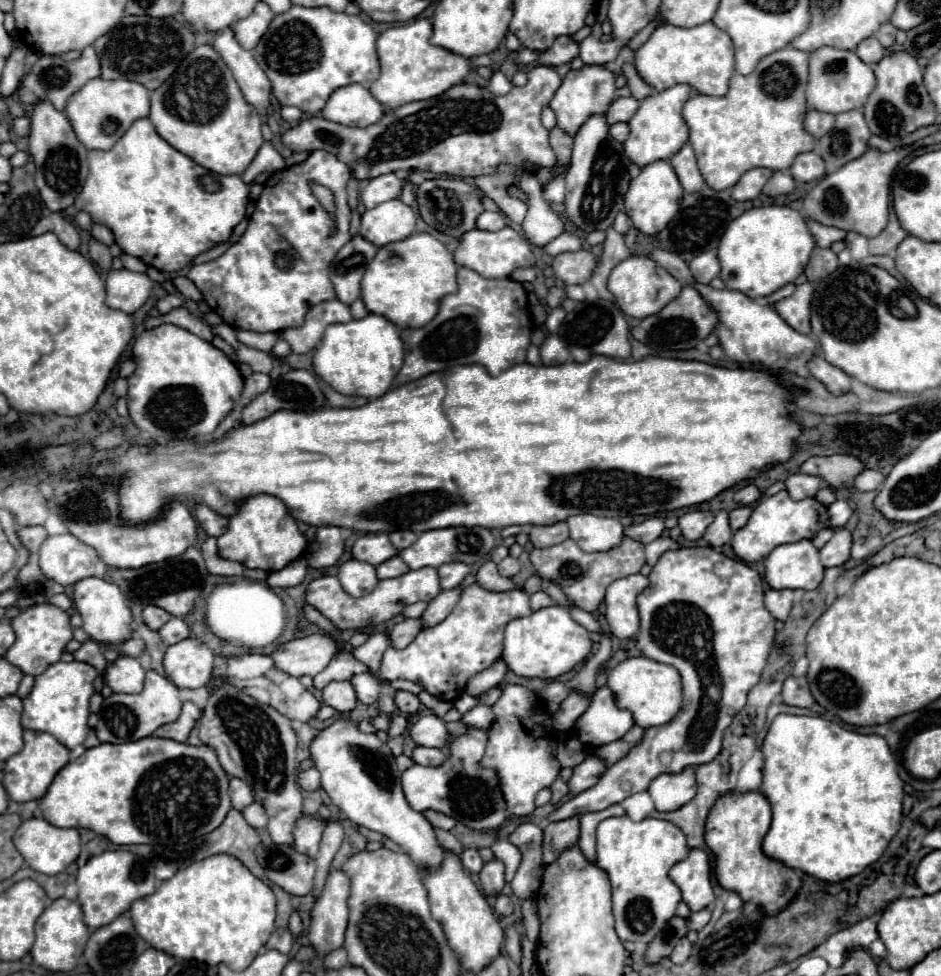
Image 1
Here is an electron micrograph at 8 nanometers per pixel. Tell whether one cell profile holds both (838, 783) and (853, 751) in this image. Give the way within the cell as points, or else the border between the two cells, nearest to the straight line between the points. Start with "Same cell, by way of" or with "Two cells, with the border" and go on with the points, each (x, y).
Same cell, by way of (850, 770)

